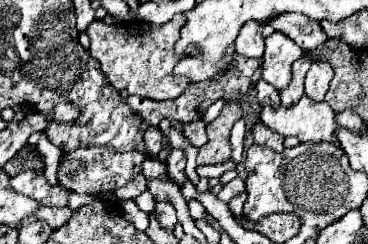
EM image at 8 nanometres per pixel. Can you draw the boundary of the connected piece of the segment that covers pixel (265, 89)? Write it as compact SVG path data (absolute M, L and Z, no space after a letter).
M259 80L259 82L255 84L255 88L257 88L257 96L259 96L259 104L261 104L261 106L263 106L265 102L269 102L273 108L277 108L277 106L281 104L279 92L273 90L271 84L265 84L265 80Z

